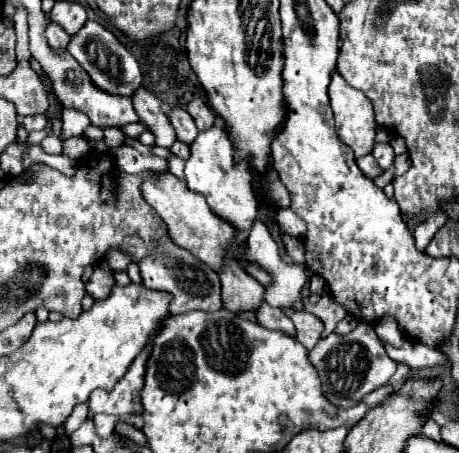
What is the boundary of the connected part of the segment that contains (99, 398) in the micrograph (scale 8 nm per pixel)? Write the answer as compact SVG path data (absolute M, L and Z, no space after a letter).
M149 348L145 350L145 354L141 354L141 358L137 358L137 362L133 362L133 366L129 368L129 374L125 374L125 378L121 378L121 382L117 382L113 390L97 388L91 394L89 398L91 416L99 412L123 416L123 414L135 414L137 410L141 410L139 392L145 376L145 358L149 358Z

